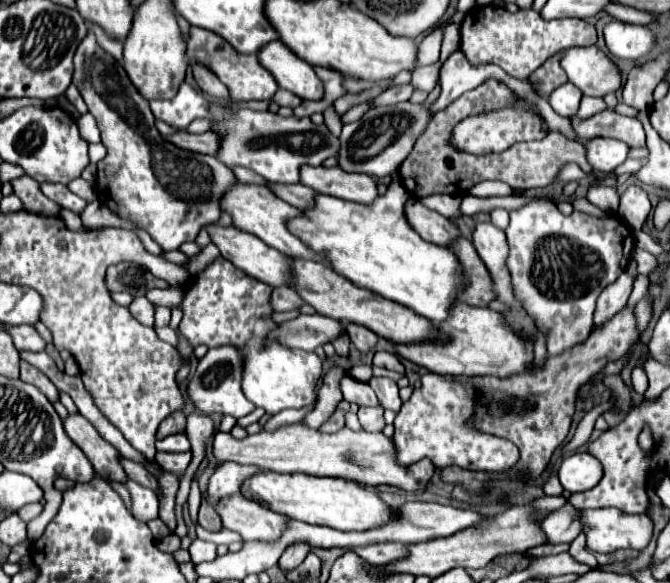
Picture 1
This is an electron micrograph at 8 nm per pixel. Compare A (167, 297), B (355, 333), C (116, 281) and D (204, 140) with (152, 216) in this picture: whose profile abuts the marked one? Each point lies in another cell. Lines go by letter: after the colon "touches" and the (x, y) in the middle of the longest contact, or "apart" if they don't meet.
A: apart
B: apart
C: apart
D: touches (185, 149)

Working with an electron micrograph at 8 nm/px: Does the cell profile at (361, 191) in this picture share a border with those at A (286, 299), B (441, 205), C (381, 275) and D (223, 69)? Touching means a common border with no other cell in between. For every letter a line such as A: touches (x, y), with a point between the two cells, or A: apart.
A: apart
B: apart
C: touches (349, 200)
D: apart

